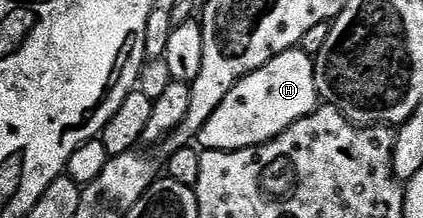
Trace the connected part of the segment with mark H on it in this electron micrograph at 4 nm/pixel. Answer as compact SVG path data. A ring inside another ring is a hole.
M298 46L288 48L282 54L274 56L270 62L263 64L258 70L240 78L230 90L230 94L222 98L218 110L210 114L206 126L202 126L198 144L201 149L210 152L233 152L243 148L253 148L282 134L290 125L306 118L317 107L316 65L313 57L307 56Z

